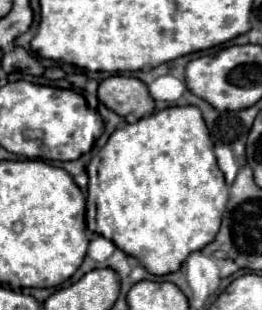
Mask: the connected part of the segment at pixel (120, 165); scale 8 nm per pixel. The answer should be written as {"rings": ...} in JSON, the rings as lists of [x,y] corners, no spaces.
{"rings":[[[167,107],[117,129],[107,145],[101,147],[99,157],[97,233],[113,243],[117,239],[115,245],[127,255],[133,255],[151,275],[177,271],[193,251],[203,249],[215,239],[227,205],[229,185],[217,167],[213,141],[197,107]]]}

